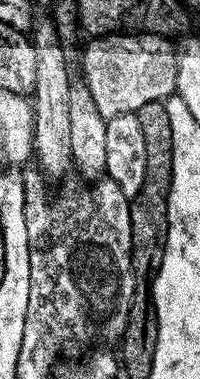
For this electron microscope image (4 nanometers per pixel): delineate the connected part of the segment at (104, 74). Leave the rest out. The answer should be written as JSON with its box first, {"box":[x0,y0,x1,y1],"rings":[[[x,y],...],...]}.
{"box":[82,31,177,119],"rings":[[[139,31],[140,33],[113,32],[111,35],[97,36],[89,40],[89,45],[84,49],[84,74],[82,79],[87,83],[94,103],[97,104],[98,111],[107,119],[122,115],[123,113],[135,113],[138,107],[143,107],[146,103],[164,101],[176,93],[176,59],[177,50],[172,49],[172,45],[167,36],[159,33]]]}

